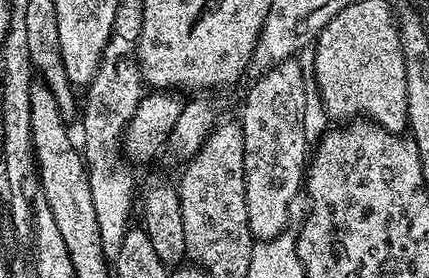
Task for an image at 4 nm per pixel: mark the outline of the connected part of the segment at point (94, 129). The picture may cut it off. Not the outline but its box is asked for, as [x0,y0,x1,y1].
[84,16,143,260]

